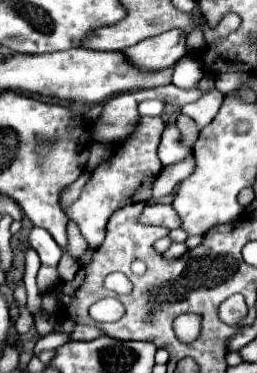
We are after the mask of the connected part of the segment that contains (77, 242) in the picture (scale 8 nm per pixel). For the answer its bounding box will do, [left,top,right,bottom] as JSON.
[68,222,86,258]

